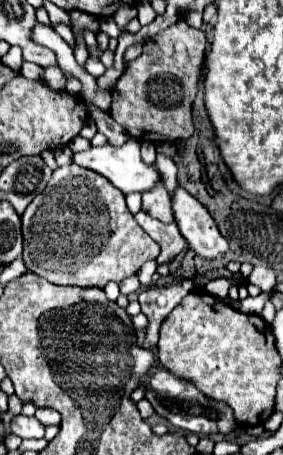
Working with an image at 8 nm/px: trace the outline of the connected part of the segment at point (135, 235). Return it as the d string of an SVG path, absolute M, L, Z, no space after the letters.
M75 163L63 165L53 171L53 177L47 183L45 191L29 203L29 207L21 215L21 221L25 237L23 261L27 269L55 285L105 287L109 281L119 283L125 277L137 273L145 261L159 255L159 245L137 225L135 217L129 213L125 195L103 175L85 171L85 167L77 167Z

